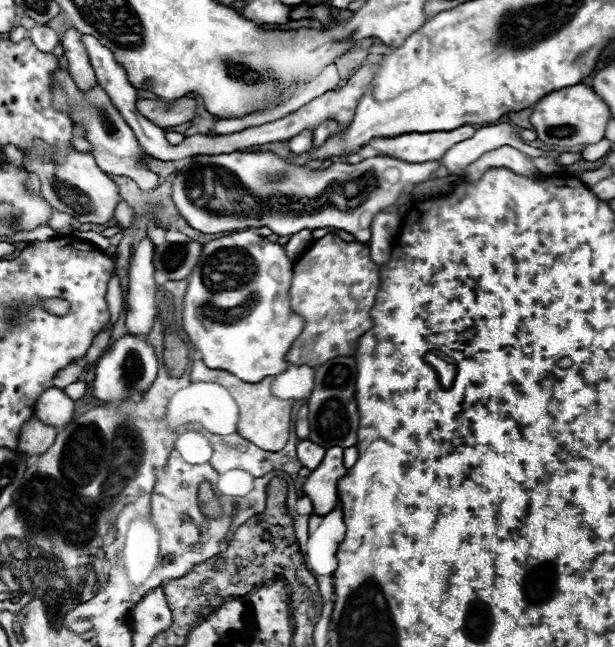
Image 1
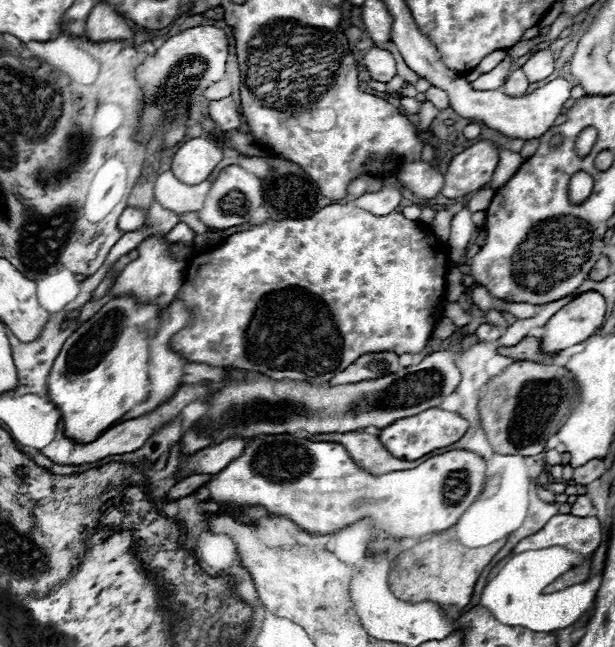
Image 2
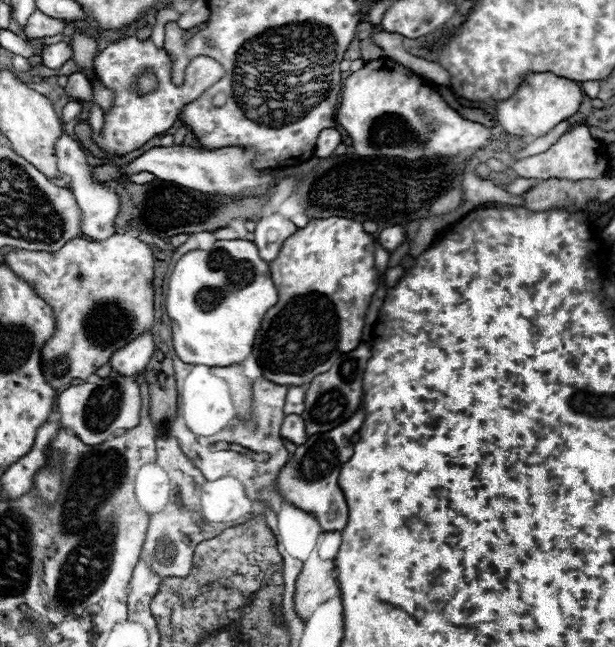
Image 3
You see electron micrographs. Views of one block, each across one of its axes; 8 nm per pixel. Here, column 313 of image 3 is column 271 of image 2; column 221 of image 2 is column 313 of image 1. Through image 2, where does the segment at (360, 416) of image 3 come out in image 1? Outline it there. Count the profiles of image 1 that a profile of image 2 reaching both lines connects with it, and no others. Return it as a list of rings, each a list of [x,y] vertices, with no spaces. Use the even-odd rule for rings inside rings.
[[[332,446],[326,450],[324,460],[320,466],[306,478],[304,482],[304,494],[314,504],[314,514],[324,516],[338,504],[338,480],[346,474],[344,462],[342,462],[342,450],[338,446]]]

